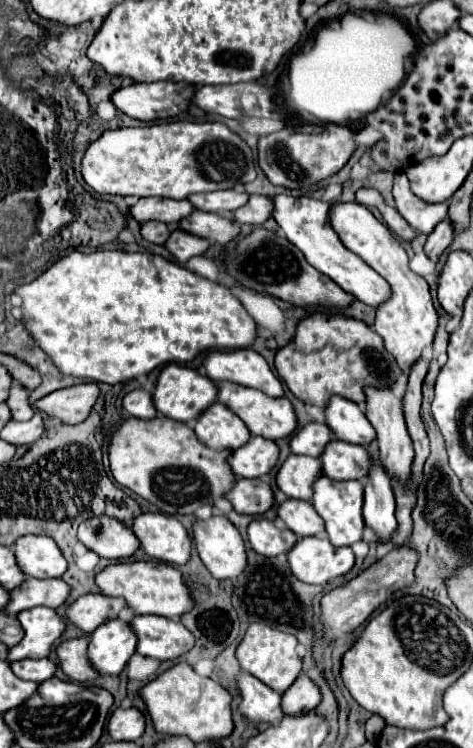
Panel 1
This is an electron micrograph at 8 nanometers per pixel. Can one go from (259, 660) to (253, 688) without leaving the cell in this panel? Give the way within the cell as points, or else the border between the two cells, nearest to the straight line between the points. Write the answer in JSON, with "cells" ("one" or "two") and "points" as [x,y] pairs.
{"cells":"two","points":[[240,670],[250,673],[259,681],[265,683],[267,687],[271,687],[278,694],[282,694]]}

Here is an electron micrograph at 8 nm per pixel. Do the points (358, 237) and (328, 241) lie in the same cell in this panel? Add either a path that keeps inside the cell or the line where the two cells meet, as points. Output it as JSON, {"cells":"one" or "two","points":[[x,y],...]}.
{"cells":"two","points":[[330,206],[328,220],[333,231],[339,236],[341,243],[349,251],[361,257],[365,263],[369,264],[369,267],[372,267],[389,283]]}

